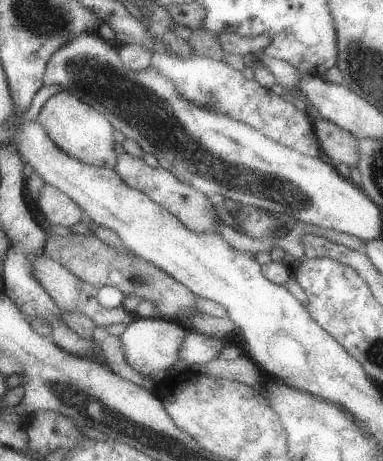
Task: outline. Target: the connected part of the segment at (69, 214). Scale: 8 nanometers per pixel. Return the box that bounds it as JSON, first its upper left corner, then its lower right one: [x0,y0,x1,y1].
[37,184,85,229]

